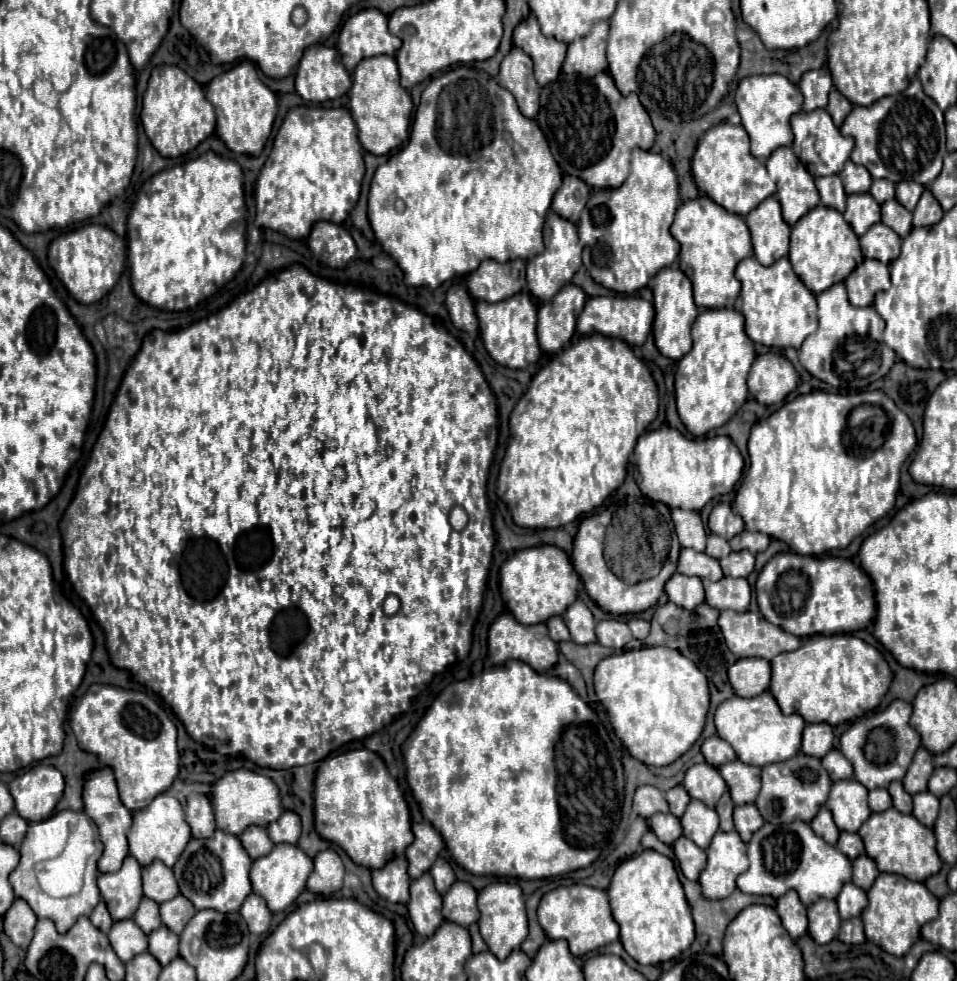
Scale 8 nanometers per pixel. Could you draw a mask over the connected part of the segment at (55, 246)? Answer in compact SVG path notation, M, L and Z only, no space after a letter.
M86 224L52 240L48 262L76 302L92 304L116 286L126 264L126 244L108 226Z

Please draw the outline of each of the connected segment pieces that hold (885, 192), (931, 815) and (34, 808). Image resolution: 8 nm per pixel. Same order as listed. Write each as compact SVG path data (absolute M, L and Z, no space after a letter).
M874 180L872 182L872 188L870 188L870 196L882 204L890 198L894 198L894 184L890 180Z
M920 792L920 794L914 794L914 812L912 816L918 818L918 822L922 822L924 826L934 826L936 818L938 818L938 808L940 808L940 802L934 794L930 792Z
M36 764L16 776L8 788L14 798L16 812L26 818L26 822L40 822L50 818L54 812L64 790L64 778L54 766Z

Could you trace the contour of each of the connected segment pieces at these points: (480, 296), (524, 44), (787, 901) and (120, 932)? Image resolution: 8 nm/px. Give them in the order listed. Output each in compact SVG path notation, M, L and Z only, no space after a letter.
M484 260L478 270L468 276L468 290L474 300L484 302L500 302L506 300L526 288L526 274L524 274L524 260L510 260L510 262L494 262Z
M532 14L514 28L514 46L522 48L534 60L534 76L540 86L558 78L566 58L566 44L544 36Z
M794 890L786 892L778 898L776 912L782 920L782 926L788 930L792 940L798 940L808 932L808 918L806 918L806 906L800 902L798 894Z
M118 920L108 932L112 950L122 962L130 962L136 954L148 948L146 934L136 926L134 920Z

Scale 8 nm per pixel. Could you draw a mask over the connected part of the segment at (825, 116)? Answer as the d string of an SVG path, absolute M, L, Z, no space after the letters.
M814 110L814 112L798 112L792 116L792 130L794 130L794 144L792 150L800 156L800 142L806 136L816 138L816 152L820 160L824 162L826 172L820 172L824 176L828 174L840 174L842 166L850 158L850 152L854 148L854 140L850 136L842 136L840 130L834 126L830 114L826 110Z

